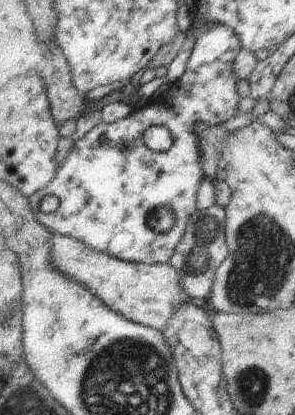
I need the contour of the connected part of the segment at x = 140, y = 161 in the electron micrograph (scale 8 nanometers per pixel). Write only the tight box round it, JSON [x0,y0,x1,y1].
[29,21,243,265]

